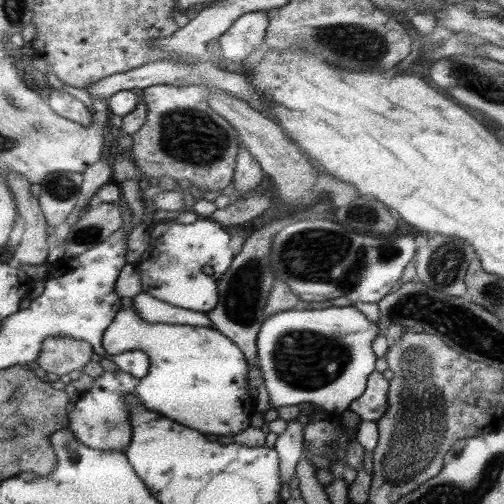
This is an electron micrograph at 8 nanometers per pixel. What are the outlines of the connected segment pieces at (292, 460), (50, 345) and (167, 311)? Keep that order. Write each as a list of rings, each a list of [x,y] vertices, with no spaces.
[[[297,419],[287,421],[287,428],[278,435],[274,449],[278,453],[281,484],[294,481],[296,466],[303,456],[303,428]]]
[[[54,336],[42,342],[41,354],[35,362],[47,373],[62,375],[82,371],[93,354],[88,342]]]
[[[138,293],[132,299],[135,311],[148,323],[180,324],[214,328],[207,313],[186,310],[158,300],[151,294]]]

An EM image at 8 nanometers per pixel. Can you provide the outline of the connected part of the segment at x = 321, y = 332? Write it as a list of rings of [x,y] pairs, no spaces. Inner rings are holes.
[[[353,304],[322,310],[302,310],[298,306],[266,317],[257,335],[257,354],[270,405],[277,409],[280,406],[299,406],[308,402],[326,412],[340,415],[356,398],[364,394],[368,377],[376,371],[377,357],[374,355],[373,342],[378,336],[380,332],[376,323],[369,322],[366,315]]]

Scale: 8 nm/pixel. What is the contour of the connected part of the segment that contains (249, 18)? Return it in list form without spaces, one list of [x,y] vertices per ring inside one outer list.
[[[265,11],[247,12],[237,18],[234,24],[217,38],[224,58],[232,62],[243,62],[257,45],[263,44],[268,23],[269,18]]]

